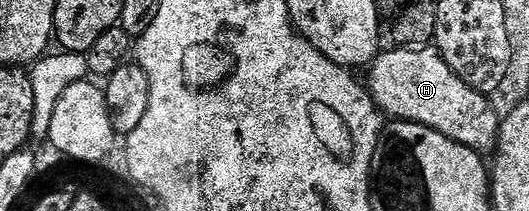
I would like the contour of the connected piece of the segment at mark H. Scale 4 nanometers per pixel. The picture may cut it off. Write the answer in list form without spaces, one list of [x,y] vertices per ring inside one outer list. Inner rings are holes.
[[[391,47],[388,53],[387,50],[380,52],[371,62],[369,72],[369,92],[388,118],[421,123],[480,155],[490,154],[496,148],[501,124],[496,106],[473,87],[467,86],[434,48]]]

